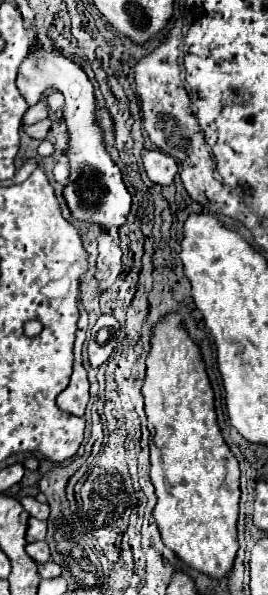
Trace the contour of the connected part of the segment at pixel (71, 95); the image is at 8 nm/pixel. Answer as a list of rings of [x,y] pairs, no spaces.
[[[40,49],[40,61],[28,53],[26,61],[18,71],[18,89],[26,97],[28,105],[36,103],[36,97],[44,93],[44,89],[56,89],[66,97],[64,105],[64,121],[68,125],[68,147],[66,159],[70,163],[70,183],[64,187],[62,195],[70,209],[70,217],[74,221],[92,223],[102,227],[104,231],[120,229],[126,223],[130,213],[130,193],[122,181],[122,171],[112,161],[110,153],[104,145],[104,131],[96,119],[96,99],[94,87],[86,73],[72,63],[70,59],[62,57],[56,49]]]

